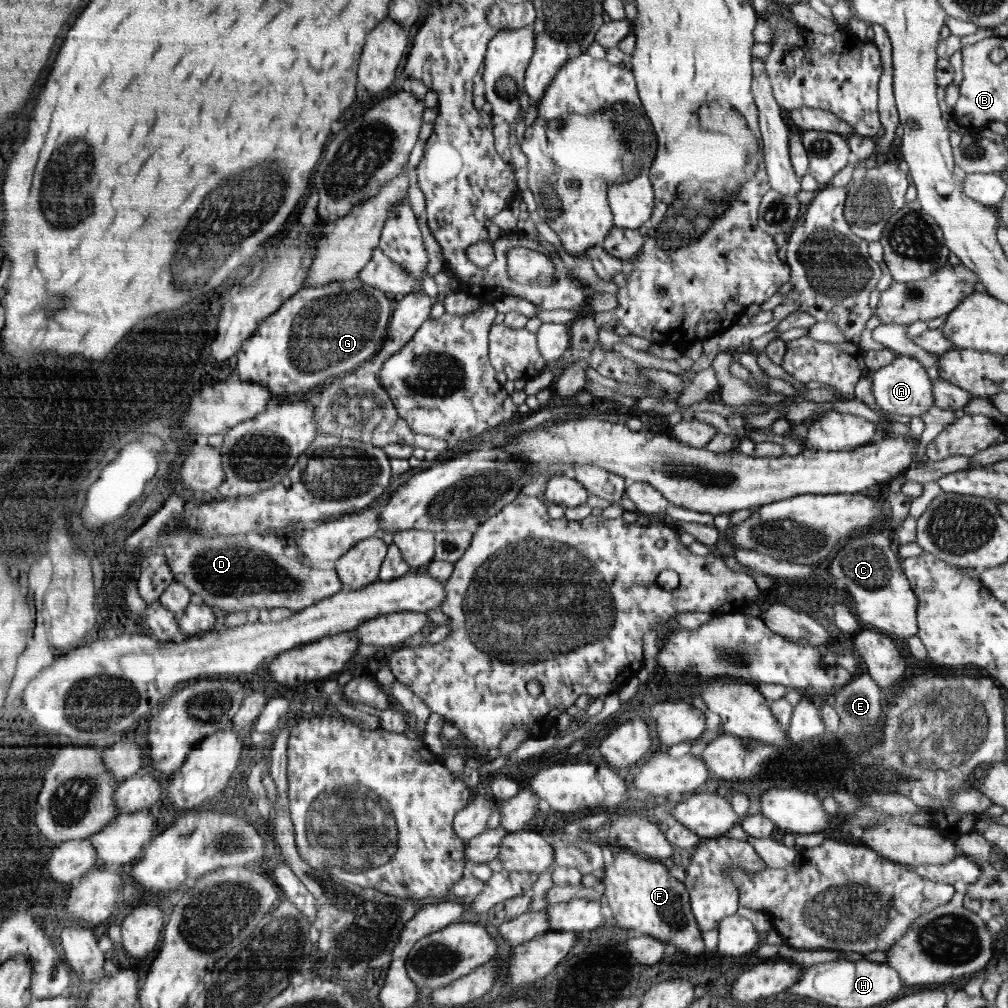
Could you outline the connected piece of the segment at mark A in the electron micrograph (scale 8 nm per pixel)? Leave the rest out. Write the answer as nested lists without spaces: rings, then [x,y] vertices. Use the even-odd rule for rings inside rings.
[[[897,354],[894,360],[880,370],[871,373],[873,377],[872,394],[877,406],[891,414],[902,416],[922,416],[934,405],[934,390],[926,367],[915,358]]]

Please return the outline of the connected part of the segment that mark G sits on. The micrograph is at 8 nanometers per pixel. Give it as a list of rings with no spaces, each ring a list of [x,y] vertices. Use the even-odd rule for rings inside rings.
[[[360,276],[346,282],[334,282],[318,289],[301,289],[290,301],[284,302],[278,312],[259,325],[255,335],[243,342],[236,354],[235,376],[242,382],[256,382],[267,387],[277,397],[309,391],[336,376],[358,369],[380,348],[388,328],[392,306],[384,292],[364,282]]]

